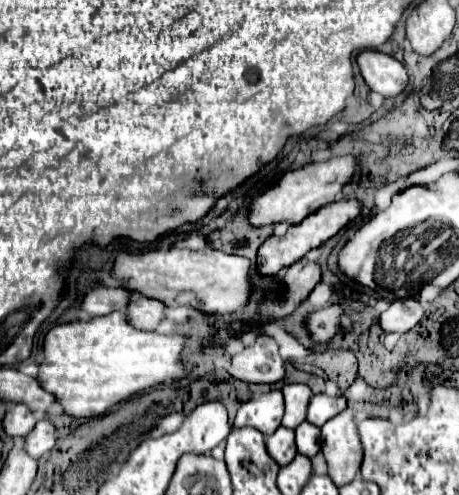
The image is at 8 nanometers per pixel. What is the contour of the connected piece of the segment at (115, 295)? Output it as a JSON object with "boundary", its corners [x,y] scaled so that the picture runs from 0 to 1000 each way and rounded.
{"boundary":[[[205,582],[183,598],[179,626],[196,638],[231,638],[248,626],[275,626],[283,590],[275,582]]]}

